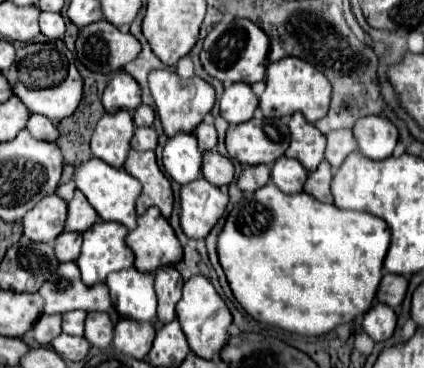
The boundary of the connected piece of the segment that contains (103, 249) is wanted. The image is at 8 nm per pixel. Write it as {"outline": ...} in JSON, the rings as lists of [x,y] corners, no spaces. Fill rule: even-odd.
{"outline":[[[97,220],[83,232],[83,248],[77,266],[87,286],[105,282],[107,274],[133,266],[133,252],[125,246],[127,232],[123,224],[105,220]]]}

